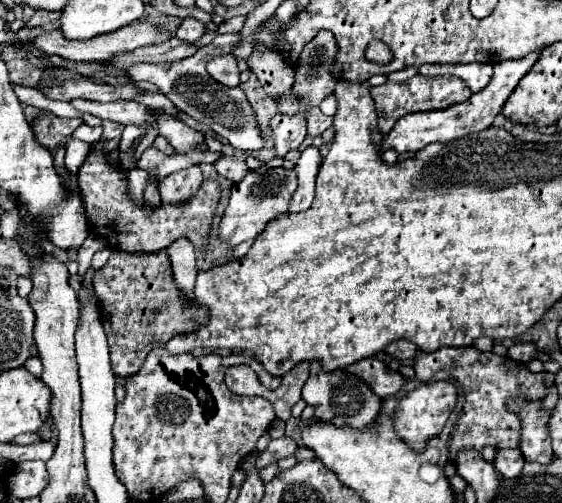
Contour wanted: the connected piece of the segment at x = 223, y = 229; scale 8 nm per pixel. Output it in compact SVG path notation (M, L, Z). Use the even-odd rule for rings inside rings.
M283 167L269 169L269 173L249 171L243 177L243 181L233 185L233 189L231 189L229 205L227 205L227 209L221 217L221 225L219 225L219 239L225 241L229 247L237 247L243 241L255 239L271 219L277 219L283 213L287 213L295 189L297 189L295 171L287 171Z

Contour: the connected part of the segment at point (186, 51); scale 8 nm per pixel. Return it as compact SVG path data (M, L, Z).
M173 37L161 45L147 45L143 49L133 51L133 53L117 55L109 63L113 63L117 69L125 69L133 63L167 63L167 61L171 63L171 61L191 57L195 53L197 53L197 45L187 45L185 41L179 41Z

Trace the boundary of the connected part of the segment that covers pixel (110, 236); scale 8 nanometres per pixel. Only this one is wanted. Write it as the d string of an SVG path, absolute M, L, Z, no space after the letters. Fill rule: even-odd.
M95 149L89 153L85 163L79 167L79 191L81 199L87 211L89 229L107 239L107 243L121 251L143 251L143 253L155 253L161 249L167 249L175 239L187 237L195 247L205 245L205 235L209 233L211 217L215 213L217 201L219 201L219 183L205 181L195 197L191 197L187 203L181 203L181 207L173 205L161 205L157 211L147 211L141 205L133 205L127 197L127 179L117 171L119 167L113 167L107 161L107 153Z

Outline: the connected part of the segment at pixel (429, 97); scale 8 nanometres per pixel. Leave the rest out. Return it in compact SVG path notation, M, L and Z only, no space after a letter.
M415 75L413 79L405 81L405 83L391 83L387 81L385 85L379 87L371 87L371 97L375 99L375 107L377 107L377 115L379 115L379 129L383 135L387 135L393 125L397 123L397 119L401 119L403 115L409 113L417 113L417 111L433 111L433 109L445 109L453 103L461 103L467 101L471 97L471 89L465 85L463 79L459 77L423 77L423 75Z

